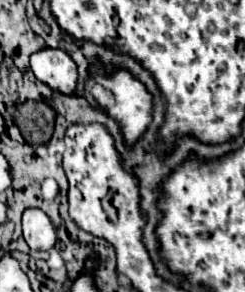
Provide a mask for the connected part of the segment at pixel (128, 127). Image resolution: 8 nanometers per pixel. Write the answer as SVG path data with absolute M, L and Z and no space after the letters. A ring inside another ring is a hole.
M93 67L93 77L113 93L115 103L107 113L119 121L125 141L133 143L139 139L151 123L151 95L147 89L127 71L117 71L109 77L101 69Z

